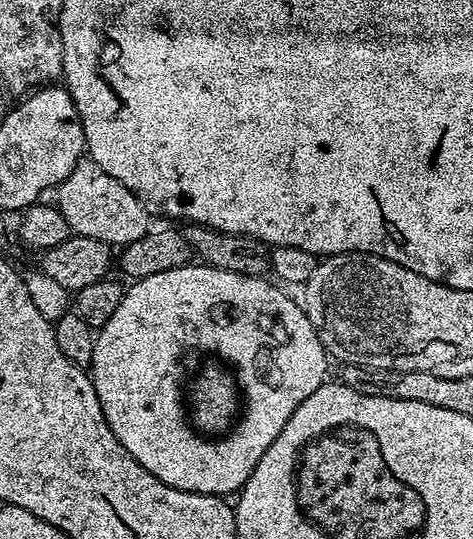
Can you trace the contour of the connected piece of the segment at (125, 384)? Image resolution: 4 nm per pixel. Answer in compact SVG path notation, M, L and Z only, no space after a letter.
M187 265L168 269L164 273L152 273L152 277L144 277L131 282L125 288L123 299L116 311L112 313L106 324L97 328L92 349L92 361L88 374L96 389L96 397L100 397L100 409L120 445L132 453L132 457L152 477L164 481L164 485L172 485L172 489L195 491L201 495L217 495L230 497L242 490L242 487L252 477L252 469L268 453L268 445L280 437L280 429L288 425L288 417L296 413L296 409L316 389L327 382L326 363L328 356L316 329L312 329L312 321L302 311L301 302L290 295L285 295L283 288L277 282L261 275L245 275L234 273L228 269L216 269L205 265Z

